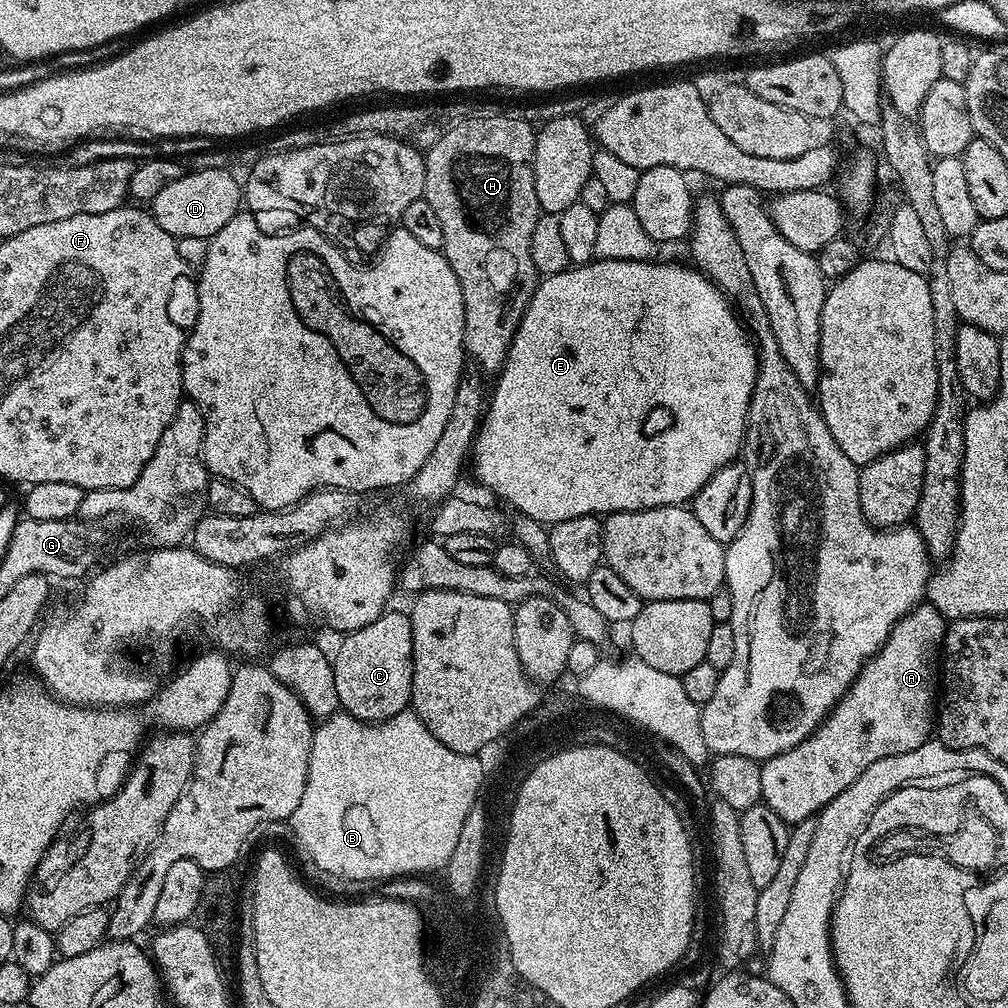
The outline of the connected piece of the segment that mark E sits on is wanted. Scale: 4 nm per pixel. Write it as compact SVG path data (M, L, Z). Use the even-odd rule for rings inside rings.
M593 259L586 264L570 266L564 272L559 272L553 276L543 277L537 283L536 292L530 298L526 306L524 316L520 320L518 330L512 339L512 345L508 351L508 356L504 359L504 365L501 366L498 375L495 377L496 389L491 389L490 395L486 400L486 407L482 413L482 419L478 425L476 439L472 442L472 451L470 453L471 467L476 467L476 476L497 496L500 500L505 500L510 507L519 515L529 516L538 521L539 524L551 526L558 522L566 522L570 518L579 516L596 516L597 514L607 514L609 512L637 512L647 508L665 508L667 504L684 506L691 501L692 497L710 482L710 478L719 470L725 468L727 464L733 463L741 455L742 445L744 442L744 430L748 422L748 407L752 401L752 391L754 391L754 382L756 381L756 365L758 363L758 353L746 331L735 307L733 301L725 296L703 272L695 267L687 268L684 264L656 264L652 260L597 260ZM655 408L665 408L672 415L672 425L665 432L660 432L657 436L647 436L644 433L644 419L651 414Z

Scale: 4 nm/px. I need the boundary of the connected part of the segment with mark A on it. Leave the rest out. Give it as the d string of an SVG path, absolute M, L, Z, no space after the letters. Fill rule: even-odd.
M921 602L907 612L892 628L888 641L865 662L856 681L832 707L828 717L808 735L808 739L760 764L762 803L789 826L811 820L827 804L834 802L834 798L838 798L838 794L842 794L842 790L846 790L846 786L850 786L866 766L878 762L878 758L906 754L906 750L922 746L922 742L933 735L934 717L938 712L938 665L942 660L945 627L944 616L938 614L933 604Z

